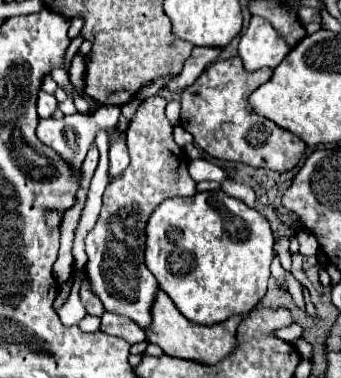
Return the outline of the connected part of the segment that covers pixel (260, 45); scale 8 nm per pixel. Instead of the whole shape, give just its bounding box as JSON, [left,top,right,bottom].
[238,16,292,72]

